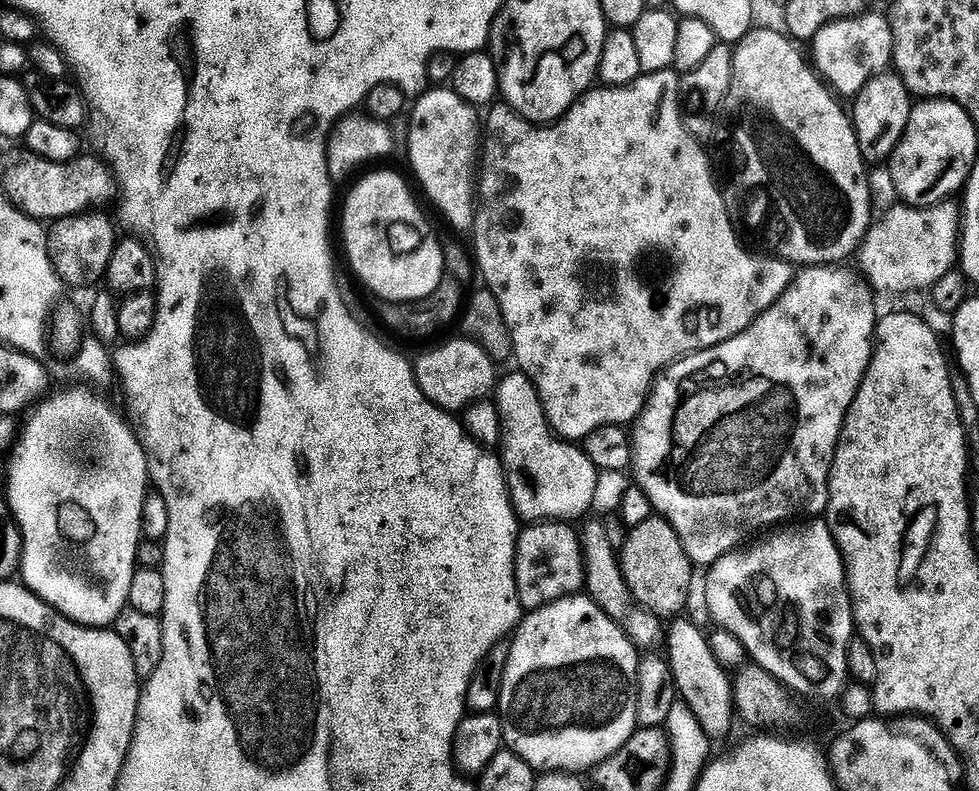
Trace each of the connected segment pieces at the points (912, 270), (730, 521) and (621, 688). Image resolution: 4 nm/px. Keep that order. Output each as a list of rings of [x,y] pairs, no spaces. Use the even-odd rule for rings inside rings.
[[[903,202],[897,205],[881,220],[879,217],[873,223],[858,249],[859,267],[863,275],[884,292],[916,292],[931,284],[939,285],[940,272],[944,272],[944,260],[948,260],[948,252],[940,252],[940,248],[936,248],[936,244],[928,240],[928,224],[924,224],[924,216],[916,216],[919,208]],[[936,252],[940,252],[940,256],[936,256]]]
[[[804,266],[793,275],[790,286],[785,292],[775,300],[772,305],[766,309],[760,317],[753,322],[746,330],[742,330],[742,334],[738,334],[734,338],[730,338],[726,342],[722,342],[713,348],[707,348],[701,352],[694,352],[690,356],[684,357],[683,360],[677,360],[671,368],[667,369],[652,385],[651,393],[648,397],[648,403],[644,405],[644,411],[640,413],[635,421],[636,436],[634,432],[634,443],[632,444],[632,463],[634,465],[634,473],[636,472],[635,483],[642,489],[649,498],[653,509],[664,519],[668,520],[674,526],[674,530],[679,534],[680,541],[684,544],[686,554],[691,558],[693,565],[711,566],[722,559],[727,552],[734,552],[737,548],[745,543],[747,536],[755,534],[759,528],[768,528],[771,524],[780,524],[783,520],[792,520],[795,516],[808,516],[804,518],[820,518],[827,513],[828,510],[828,479],[832,473],[832,459],[836,456],[836,447],[840,444],[840,437],[844,431],[844,421],[848,418],[848,411],[852,409],[853,402],[856,401],[856,395],[864,382],[864,376],[868,373],[868,367],[872,361],[872,353],[874,351],[874,341],[876,338],[876,329],[878,327],[878,315],[876,316],[876,304],[872,301],[873,289],[870,287],[869,281],[865,279],[859,271],[851,272],[850,269],[844,268],[848,266]],[[704,366],[732,366],[732,368],[754,368],[756,374],[776,374],[776,376],[788,376],[790,384],[680,384],[676,378],[684,378],[684,372],[696,372]],[[708,388],[716,388],[722,394],[740,394],[736,396],[738,402],[742,402],[742,392],[744,392],[744,400],[748,398],[752,404],[748,408],[752,410],[744,410],[742,414],[734,414],[734,410],[742,410],[740,404],[732,404],[728,408],[716,408],[712,412],[712,404],[708,404],[710,400],[716,400],[718,392],[712,392]],[[724,416],[736,416],[730,422],[730,426],[724,426],[722,422],[726,422]],[[732,424],[736,428],[736,424],[740,426],[738,432],[732,430]]]
[[[573,594],[554,600],[551,604],[544,604],[540,608],[529,611],[521,619],[514,635],[510,640],[510,654],[506,662],[504,681],[500,687],[500,703],[498,715],[504,727],[504,743],[511,751],[517,752],[537,773],[566,772],[569,774],[584,774],[584,771],[595,769],[606,760],[611,760],[616,751],[627,740],[631,741],[638,732],[639,725],[639,694],[640,694],[640,663],[641,653],[635,644],[628,639],[628,635],[615,624],[603,610],[587,595]]]

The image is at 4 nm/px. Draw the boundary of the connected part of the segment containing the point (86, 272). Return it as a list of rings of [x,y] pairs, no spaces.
[[[87,210],[77,216],[63,216],[47,229],[49,257],[57,275],[69,288],[88,288],[105,279],[108,263],[118,243],[116,228],[100,210]]]

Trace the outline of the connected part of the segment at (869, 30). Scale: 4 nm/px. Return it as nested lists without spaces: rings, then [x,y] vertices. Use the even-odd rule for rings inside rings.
[[[884,14],[872,15],[833,20],[822,30],[818,30],[818,34],[810,41],[812,52],[816,55],[815,71],[841,97],[858,95],[875,76],[882,75],[892,64],[892,27],[888,24],[888,17]]]

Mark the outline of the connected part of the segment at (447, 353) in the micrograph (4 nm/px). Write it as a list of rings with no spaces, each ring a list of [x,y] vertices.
[[[472,338],[464,339],[467,340],[452,340],[449,344],[440,344],[414,360],[416,381],[422,394],[426,394],[430,402],[443,408],[445,412],[453,414],[463,413],[465,408],[478,400],[489,399],[498,384],[498,368],[488,356],[487,350]]]

